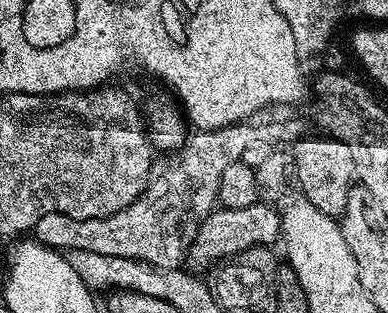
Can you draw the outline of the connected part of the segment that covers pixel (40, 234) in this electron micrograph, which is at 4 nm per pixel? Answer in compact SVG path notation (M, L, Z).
M269 121L256 129L253 123L228 125L222 129L202 129L193 131L185 138L185 144L172 154L165 166L158 168L149 178L149 186L123 211L103 219L75 219L71 215L52 213L43 215L39 223L33 226L31 233L37 241L58 251L95 251L95 255L119 255L136 261L146 261L160 269L176 269L186 260L187 247L196 238L197 229L214 211L218 204L217 192L223 180L223 170L231 163L241 160L243 151L252 144L263 143L274 147L280 141L292 143L306 136L307 129L301 121Z

